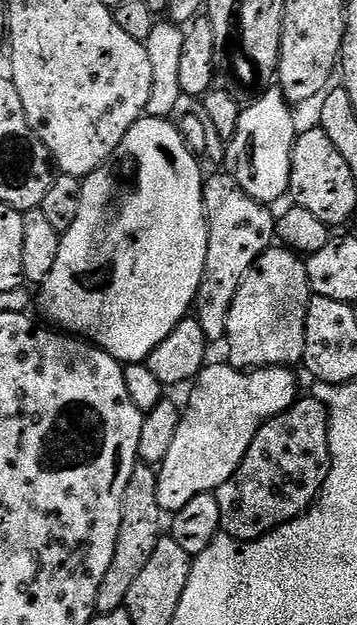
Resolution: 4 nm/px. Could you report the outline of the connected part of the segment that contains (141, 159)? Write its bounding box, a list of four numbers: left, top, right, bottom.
[38,116,208,364]

